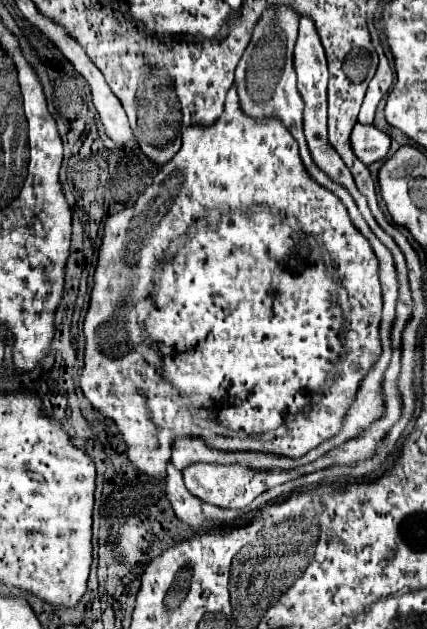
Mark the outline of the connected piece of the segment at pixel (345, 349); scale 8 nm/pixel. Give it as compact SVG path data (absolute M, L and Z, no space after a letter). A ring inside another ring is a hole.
M233 86L231 90L229 90L229 94L227 94L227 100L225 100L225 110L223 110L223 114L213 122L213 124L191 124L185 132L183 132L183 138L181 138L181 148L179 148L179 152L167 162L167 164L163 164L161 168L159 168L159 172L157 172L157 176L153 178L153 184L137 198L137 202L133 204L133 206L129 206L129 208L125 208L125 210L121 210L121 212L115 212L115 214L111 214L111 216L107 216L107 220L105 220L105 226L103 226L103 244L101 244L101 248L99 248L99 264L97 264L97 270L95 270L95 276L93 276L93 290L91 290L91 302L89 302L89 310L87 310L87 316L85 316L85 324L83 324L83 332L85 332L85 366L83 366L83 372L81 372L81 380L79 380L79 384L81 384L81 390L83 390L83 396L93 404L93 410L97 410L97 412L101 412L105 418L111 418L113 422L115 422L115 426L119 428L119 432L121 432L121 436L123 436L123 440L125 440L125 444L127 444L127 458L131 460L131 464L135 466L135 470L139 472L139 474L145 474L145 476L149 476L155 484L159 484L159 490L161 490L161 494L165 496L167 494L167 462L171 460L171 452L173 452L173 444L175 444L175 440L177 438L193 438L193 436L197 436L197 438L203 438L211 448L215 448L215 450L223 450L223 452L239 452L239 450L253 450L253 452L267 452L267 454L277 454L277 456L287 456L287 458L301 458L301 456L305 456L309 450L313 450L313 448L317 448L319 444L323 444L325 440L329 440L329 438L333 438L337 432L341 432L341 428L343 428L343 420L345 420L345 416L347 416L347 410L351 408L351 404L355 402L355 398L357 398L357 392L359 392L359 386L361 386L361 382L363 382L363 378L369 374L369 370L373 368L373 364L381 358L381 338L379 338L379 322L381 322L381 308L383 308L383 298L381 298L381 282L379 282L379 260L377 260L377 256L375 256L375 252L373 252L373 248L371 248L371 244L369 244L369 240L353 226L353 222L351 222L351 218L349 218L349 212L347 212L347 208L345 208L345 204L331 192L331 190L327 190L327 188L323 188L321 184L317 184L311 176L309 176L309 172L305 170L305 166L303 166L303 162L301 162L301 156L299 156L299 148L297 148L297 142L295 142L295 138L291 136L291 132L283 126L283 122L277 118L277 116L265 116L265 118L255 118L255 116L249 116L249 114L245 114L243 110L241 110L241 104L239 104L239 96L237 96L237 88ZM193 218L197 218L195 220L195 224L191 226L191 230L185 234L185 236L181 236L179 240L175 240L175 244L171 246L171 252L173 252L173 256L171 258L165 258L163 262L161 262L161 268L159 268L159 274L157 274L157 282L155 282L155 290L153 290L153 270L155 270L155 264L159 262L159 258L161 258L161 254L163 252L167 252L167 246L169 246L169 240L167 238L173 238L173 236L179 236L179 234L183 234L185 230L187 230L187 224L191 224L191 220ZM339 288L344 288L343 290L347 290L349 292L349 298L351 298L351 314L347 316L347 318L343 318L343 310L341 310L341 306L339 306ZM149 292L153 292L151 294L151 298L155 300L155 312L151 312L149 316L147 316L147 320L145 320L145 328L147 328L147 338L153 342L153 352L157 354L157 358L159 358L159 368L157 366L151 366L135 348L139 346L139 344L143 344L145 342L145 336L141 336L141 332L139 332L139 320L137 320L137 310L135 310L135 304L141 300L141 298L145 298ZM139 390L145 390L145 394L141 394Z

